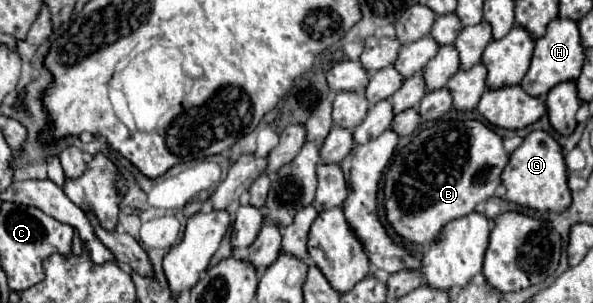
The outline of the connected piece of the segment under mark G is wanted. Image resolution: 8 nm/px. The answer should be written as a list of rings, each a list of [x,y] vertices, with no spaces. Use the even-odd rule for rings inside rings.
[[[533,130],[523,144],[511,154],[511,160],[503,172],[503,184],[507,188],[503,200],[509,204],[521,204],[531,208],[531,214],[543,214],[549,210],[565,210],[571,204],[571,190],[567,184],[567,166],[563,162],[561,144],[545,130]]]

